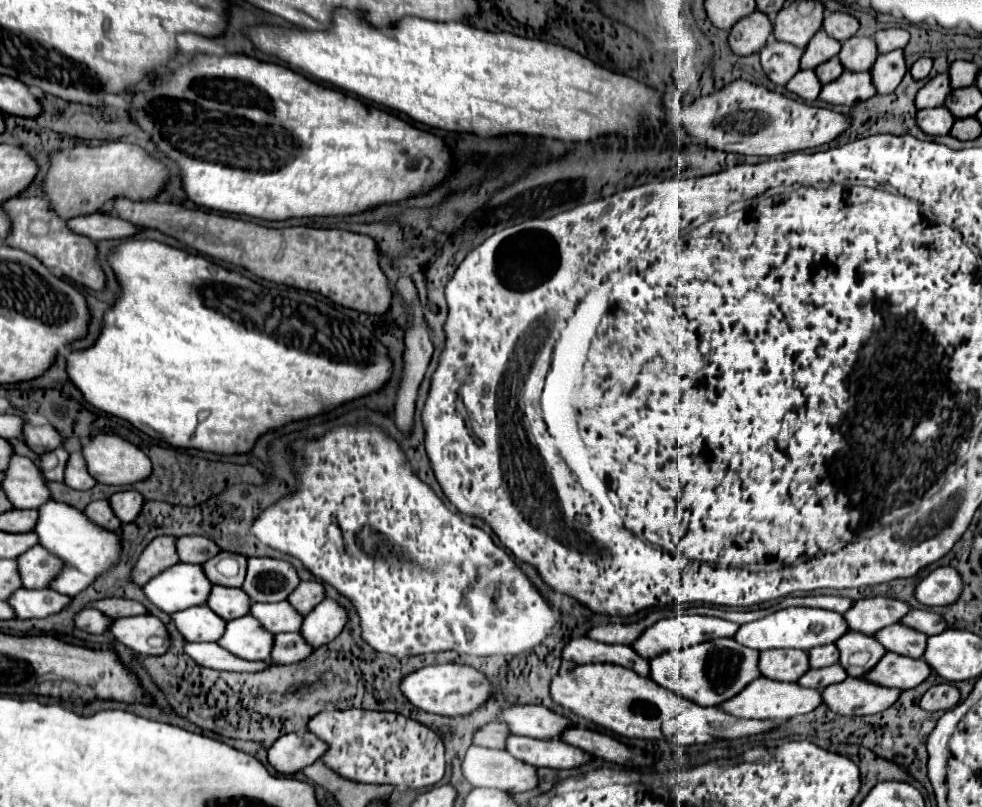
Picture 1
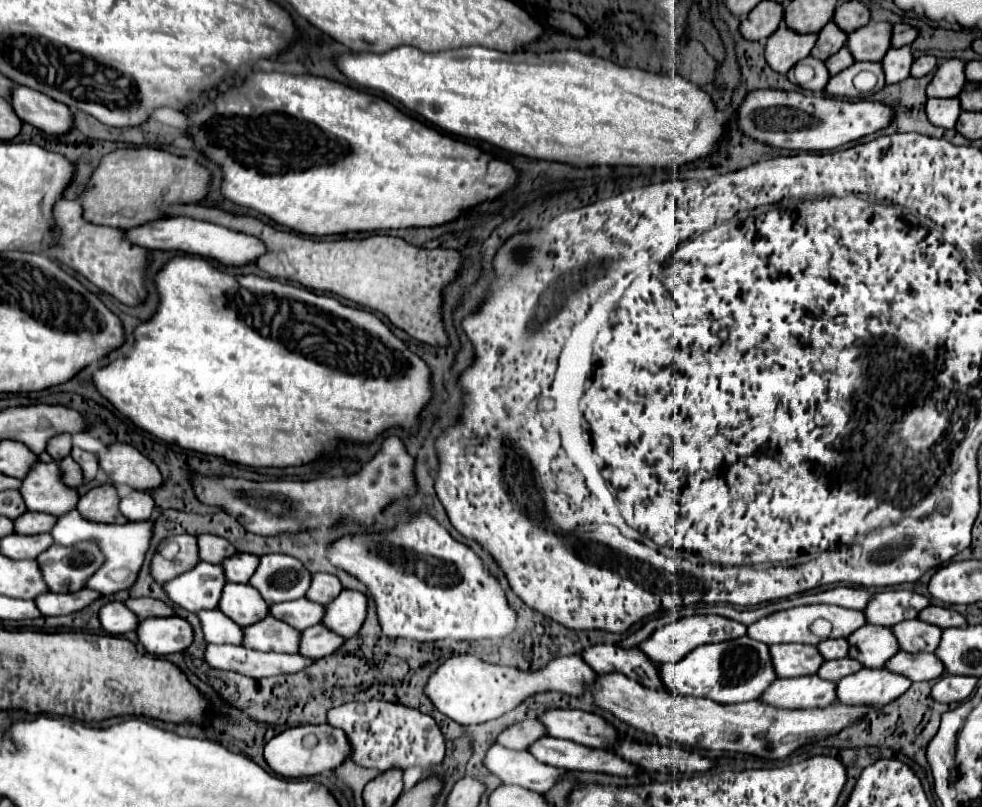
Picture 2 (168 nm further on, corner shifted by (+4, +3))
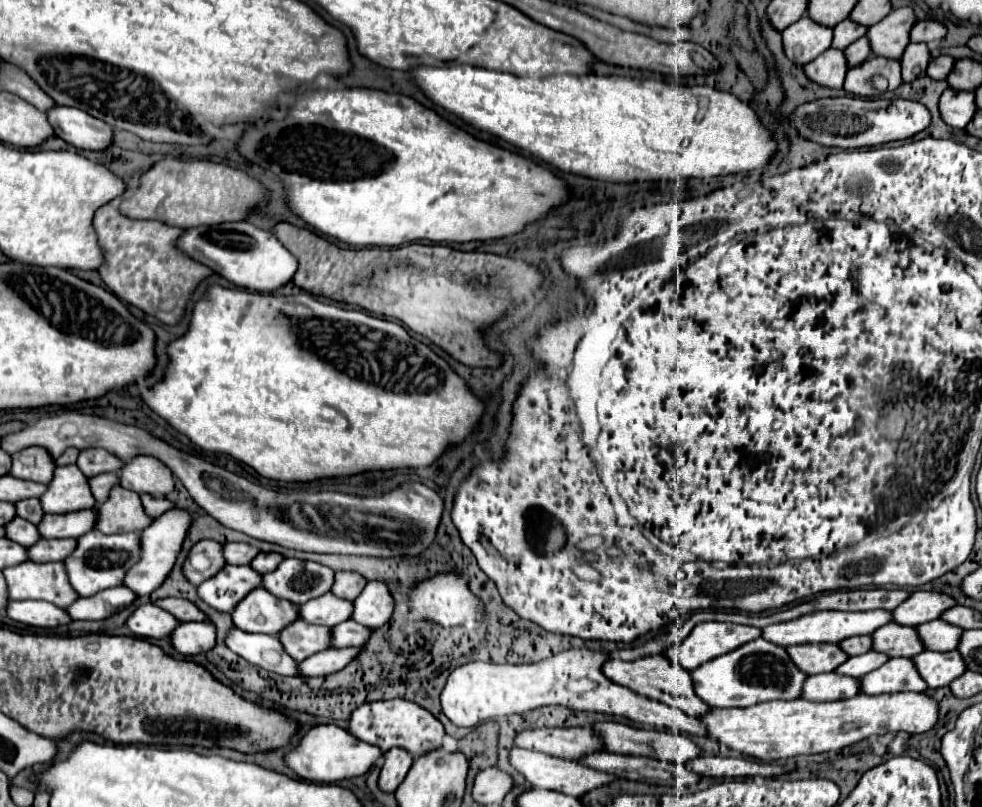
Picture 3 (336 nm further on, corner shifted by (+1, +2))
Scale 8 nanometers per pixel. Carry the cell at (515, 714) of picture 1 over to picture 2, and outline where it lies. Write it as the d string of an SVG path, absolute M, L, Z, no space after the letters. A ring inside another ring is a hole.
M548 709L538 715L538 721L544 725L546 735L568 739L586 747L610 749L610 743L616 743L618 739L616 729L600 715L578 709Z

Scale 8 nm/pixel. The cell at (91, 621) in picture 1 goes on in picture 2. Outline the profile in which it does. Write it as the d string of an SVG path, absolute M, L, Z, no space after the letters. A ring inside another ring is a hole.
M110 601L106 603L100 611L98 611L98 619L104 631L112 633L112 635L124 635L128 631L136 629L138 617L132 615L132 611L128 611L122 603L118 601Z

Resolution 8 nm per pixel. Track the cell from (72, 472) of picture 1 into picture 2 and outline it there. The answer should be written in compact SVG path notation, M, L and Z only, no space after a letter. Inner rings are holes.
M72 447L72 453L70 455L80 465L82 473L84 473L84 481L90 483L96 477L96 473L98 473L98 459L96 459L96 455L94 453L88 453L88 451L80 449L80 447Z

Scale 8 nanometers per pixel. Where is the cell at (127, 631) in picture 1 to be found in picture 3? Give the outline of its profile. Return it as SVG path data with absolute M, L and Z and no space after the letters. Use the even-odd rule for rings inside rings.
M181 622L171 634L173 646L185 656L209 652L215 646L215 640L217 630L211 622Z

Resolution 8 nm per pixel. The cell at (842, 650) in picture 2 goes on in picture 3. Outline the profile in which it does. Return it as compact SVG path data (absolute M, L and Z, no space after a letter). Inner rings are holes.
M853 636L853 638L847 638L847 640L839 642L839 646L841 646L849 656L857 656L857 654L869 652L869 650L871 650L871 642L873 642L871 636Z

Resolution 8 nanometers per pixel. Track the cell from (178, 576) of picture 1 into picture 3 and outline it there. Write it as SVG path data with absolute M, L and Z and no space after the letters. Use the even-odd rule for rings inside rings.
M227 564L213 580L199 584L199 596L215 610L233 612L235 606L261 584L263 576L251 566Z

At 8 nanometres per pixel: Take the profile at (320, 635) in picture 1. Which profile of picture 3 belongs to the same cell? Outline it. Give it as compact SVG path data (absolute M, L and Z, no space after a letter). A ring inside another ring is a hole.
M381 580L369 582L361 592L361 596L355 598L353 604L355 604L353 620L369 628L385 626L391 620L391 614L395 608L395 600L387 584Z

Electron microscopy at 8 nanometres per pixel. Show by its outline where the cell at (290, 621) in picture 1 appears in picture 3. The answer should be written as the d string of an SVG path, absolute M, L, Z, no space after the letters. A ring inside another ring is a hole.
M327 592L315 600L309 600L307 604L299 606L301 620L309 624L323 624L323 626L335 626L351 618L353 602L345 598L337 598L333 592Z

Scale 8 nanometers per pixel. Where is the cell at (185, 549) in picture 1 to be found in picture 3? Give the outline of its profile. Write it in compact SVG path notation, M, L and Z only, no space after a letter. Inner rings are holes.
M243 542L225 544L225 560L227 564L251 564L251 560L259 554L259 548Z

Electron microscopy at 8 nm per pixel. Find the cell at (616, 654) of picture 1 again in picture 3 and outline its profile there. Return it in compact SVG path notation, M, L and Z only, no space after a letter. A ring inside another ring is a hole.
M657 654L657 656L647 656L647 658L641 658L641 660L635 660L635 662L623 662L623 660L607 660L605 666L603 666L603 672L607 678L611 678L613 682L621 684L621 686L627 686L631 688L633 692L641 694L641 696L647 696L651 700L657 700L657 702L663 702L663 704L669 704L673 708L679 708L683 710L685 714L689 716L695 716L695 718L701 718L705 716L711 706L707 706L693 690L693 680L691 680L691 674L679 664L679 662L673 662L669 660L665 654Z

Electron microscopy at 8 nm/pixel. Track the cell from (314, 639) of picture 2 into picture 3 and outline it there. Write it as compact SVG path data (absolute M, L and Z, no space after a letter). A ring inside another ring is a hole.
M347 620L343 624L337 624L333 628L333 646L335 648L345 648L345 646L363 646L369 636L371 636L371 628L357 624L355 620Z

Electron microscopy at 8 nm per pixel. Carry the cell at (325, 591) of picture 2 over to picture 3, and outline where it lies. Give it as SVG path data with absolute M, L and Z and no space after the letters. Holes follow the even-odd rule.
M337 572L331 592L337 594L339 598L355 600L361 594L361 590L365 588L365 584L367 584L367 580L357 572Z

